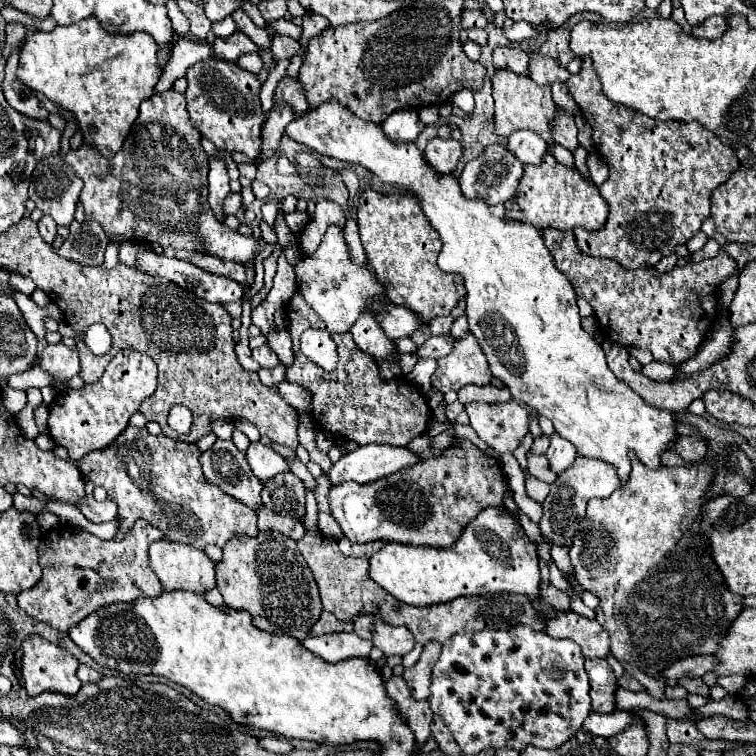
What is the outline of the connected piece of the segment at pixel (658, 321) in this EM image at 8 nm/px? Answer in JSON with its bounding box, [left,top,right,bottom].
[541,228,737,366]

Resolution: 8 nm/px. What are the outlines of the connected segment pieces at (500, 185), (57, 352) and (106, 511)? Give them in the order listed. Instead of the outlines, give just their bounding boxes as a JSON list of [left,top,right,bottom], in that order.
[[459,144,523,206],[39,344,79,380],[77,483,117,522]]

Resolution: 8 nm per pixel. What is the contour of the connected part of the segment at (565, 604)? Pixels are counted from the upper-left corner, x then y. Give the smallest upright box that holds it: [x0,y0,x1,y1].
[539,582,573,612]

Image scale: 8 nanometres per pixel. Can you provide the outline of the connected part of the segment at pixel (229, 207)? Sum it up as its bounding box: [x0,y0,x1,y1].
[223,192,243,216]

